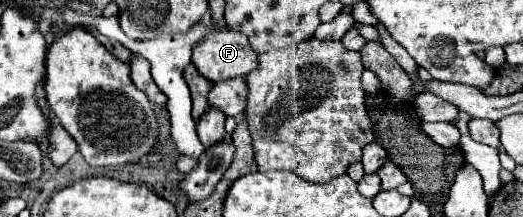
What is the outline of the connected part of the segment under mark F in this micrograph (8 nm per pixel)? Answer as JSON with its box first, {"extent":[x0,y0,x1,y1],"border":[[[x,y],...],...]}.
{"extent":[192,27,258,83],"border":[[[222,27],[194,47],[192,63],[208,81],[220,83],[252,73],[258,67],[258,53],[252,51],[246,35]]]}

